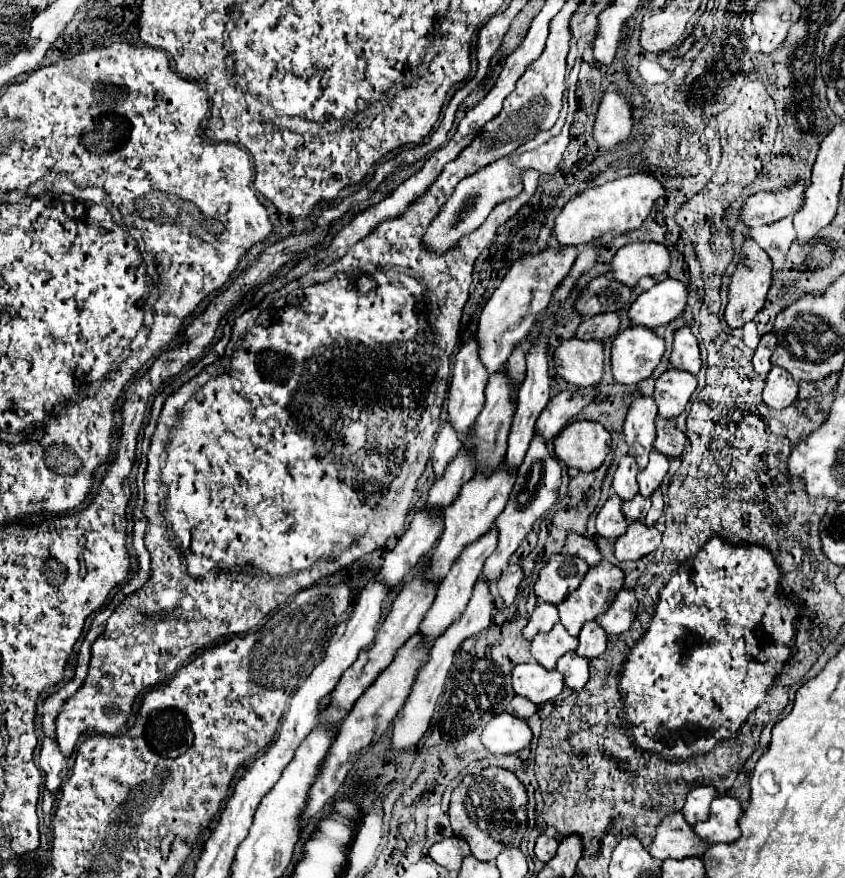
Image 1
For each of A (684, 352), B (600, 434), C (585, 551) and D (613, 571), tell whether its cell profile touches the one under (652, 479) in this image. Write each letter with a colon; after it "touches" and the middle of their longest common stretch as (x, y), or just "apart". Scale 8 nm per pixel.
A: apart
B: apart
C: apart
D: apart

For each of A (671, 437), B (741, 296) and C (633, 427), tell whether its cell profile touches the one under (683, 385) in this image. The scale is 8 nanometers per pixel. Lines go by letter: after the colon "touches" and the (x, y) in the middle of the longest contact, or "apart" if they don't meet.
A: touches (665, 418)
B: apart
C: touches (656, 405)

